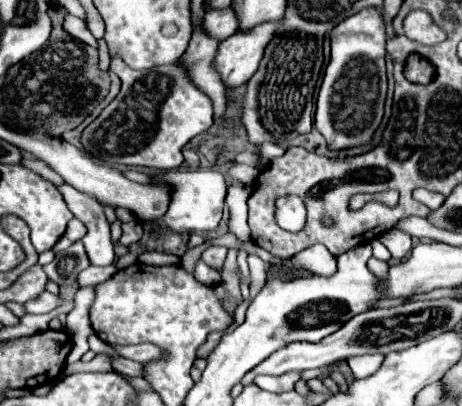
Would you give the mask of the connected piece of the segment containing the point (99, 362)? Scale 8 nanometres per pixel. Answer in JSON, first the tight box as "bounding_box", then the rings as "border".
{"bounding_box":[60,354,111,376],"border":[[[98,354],[89,362],[75,362],[66,364],[60,376],[67,376],[80,372],[111,372],[110,358],[106,354]]]}

